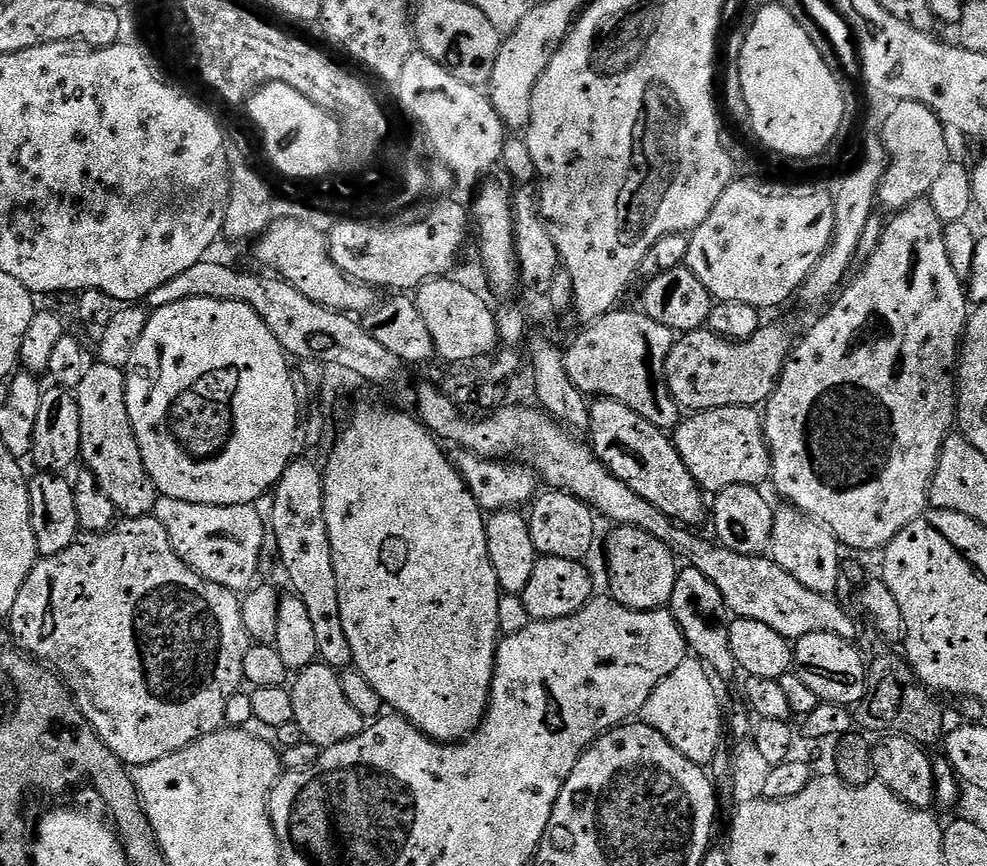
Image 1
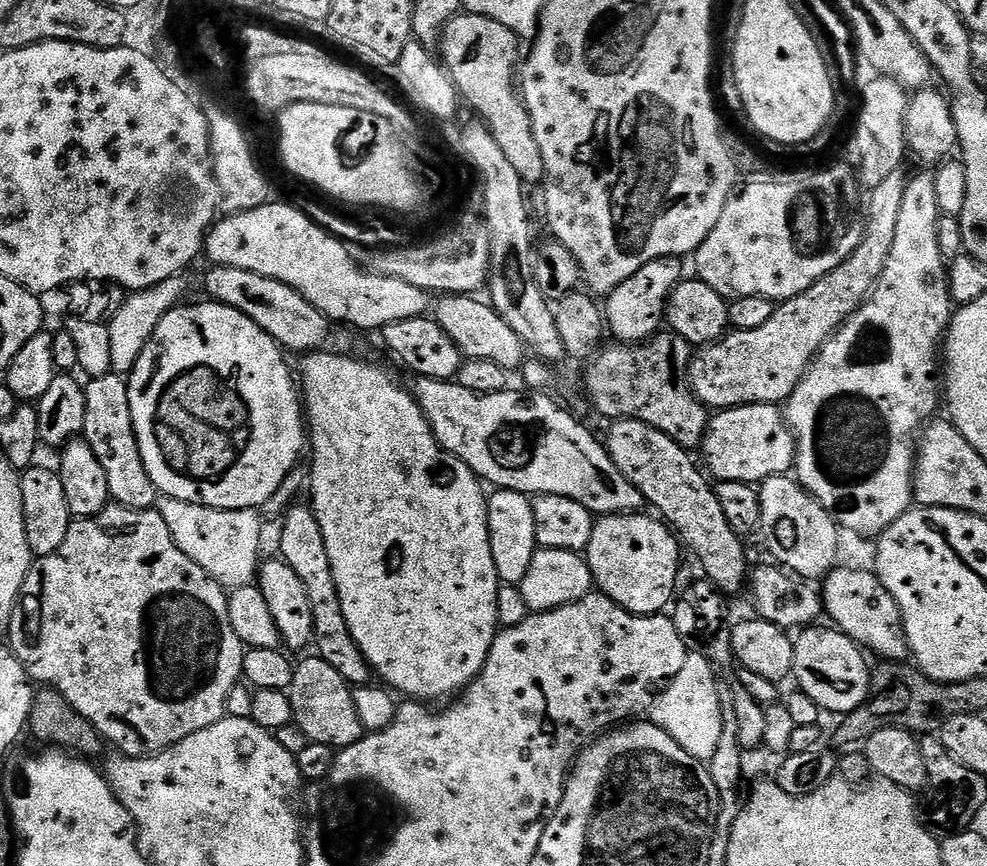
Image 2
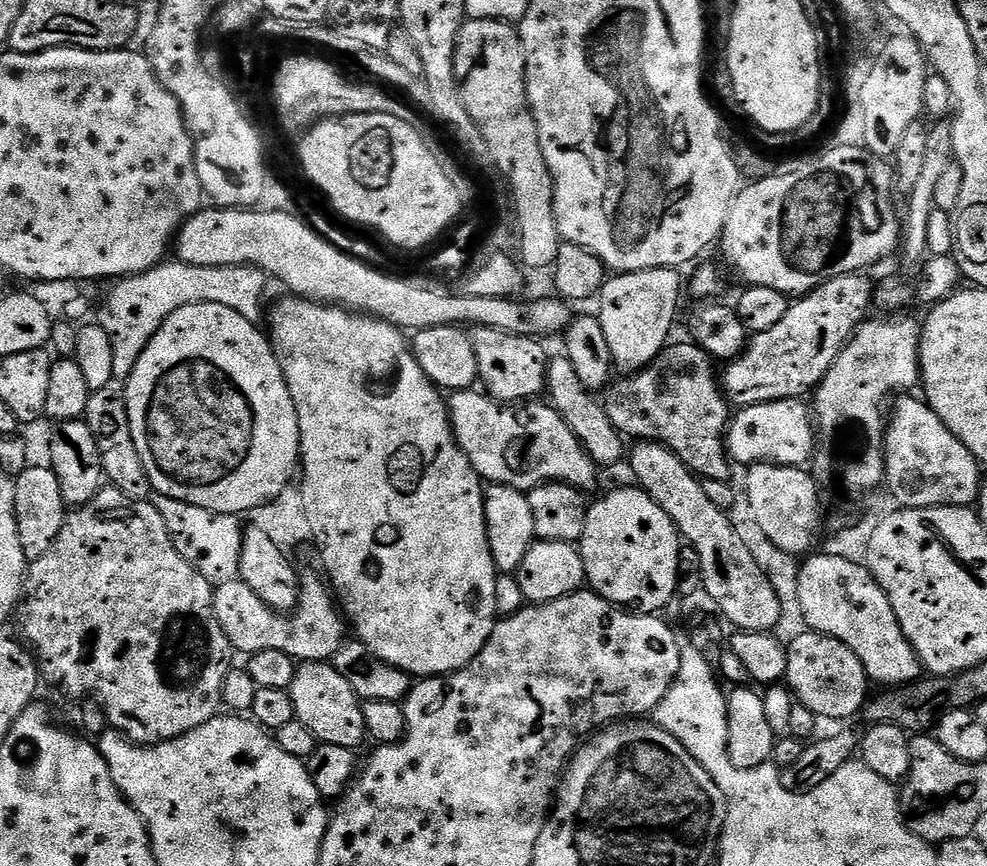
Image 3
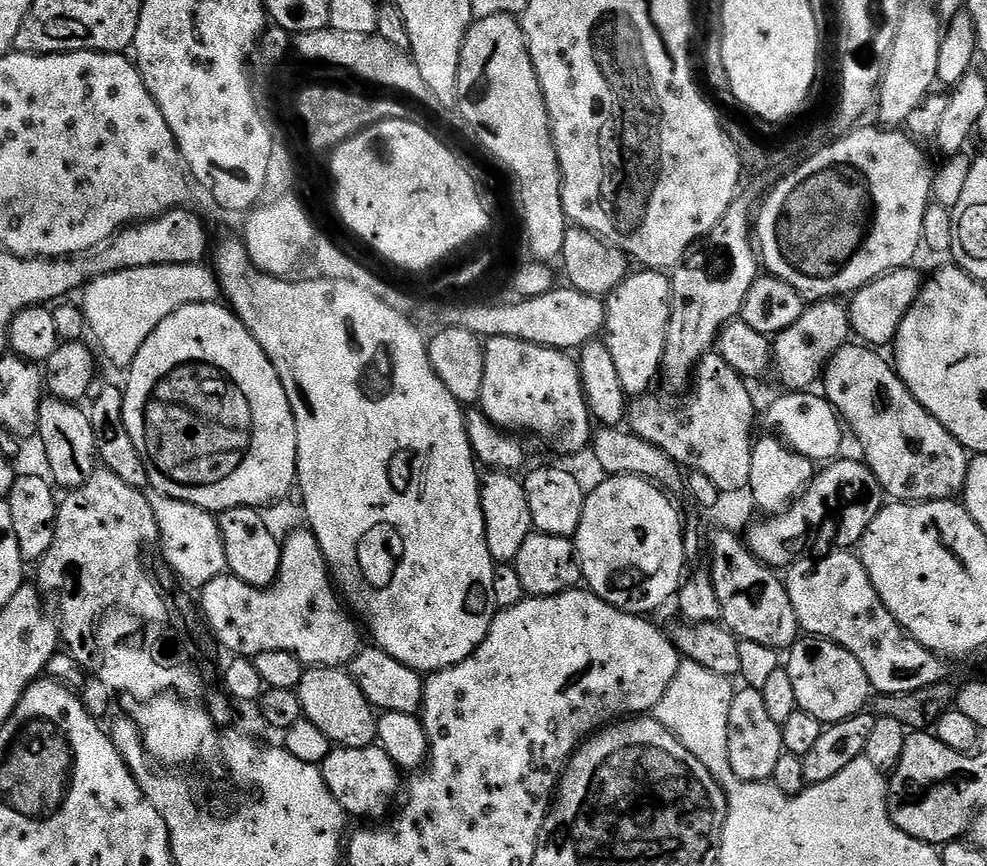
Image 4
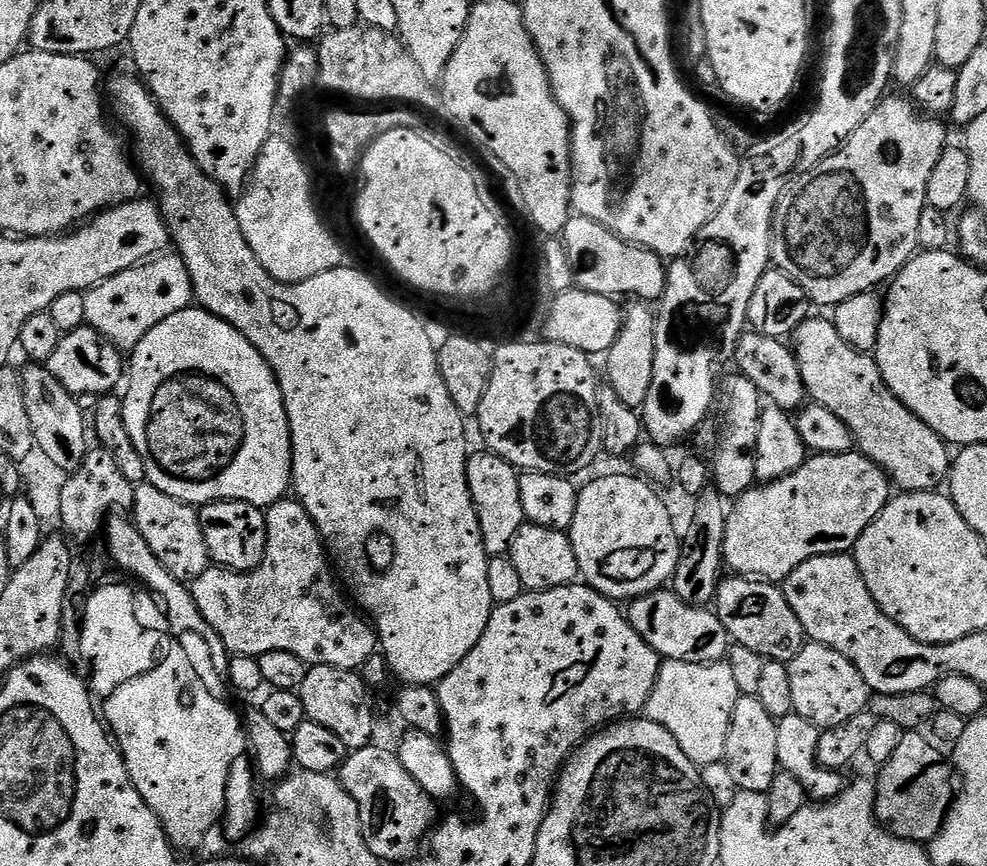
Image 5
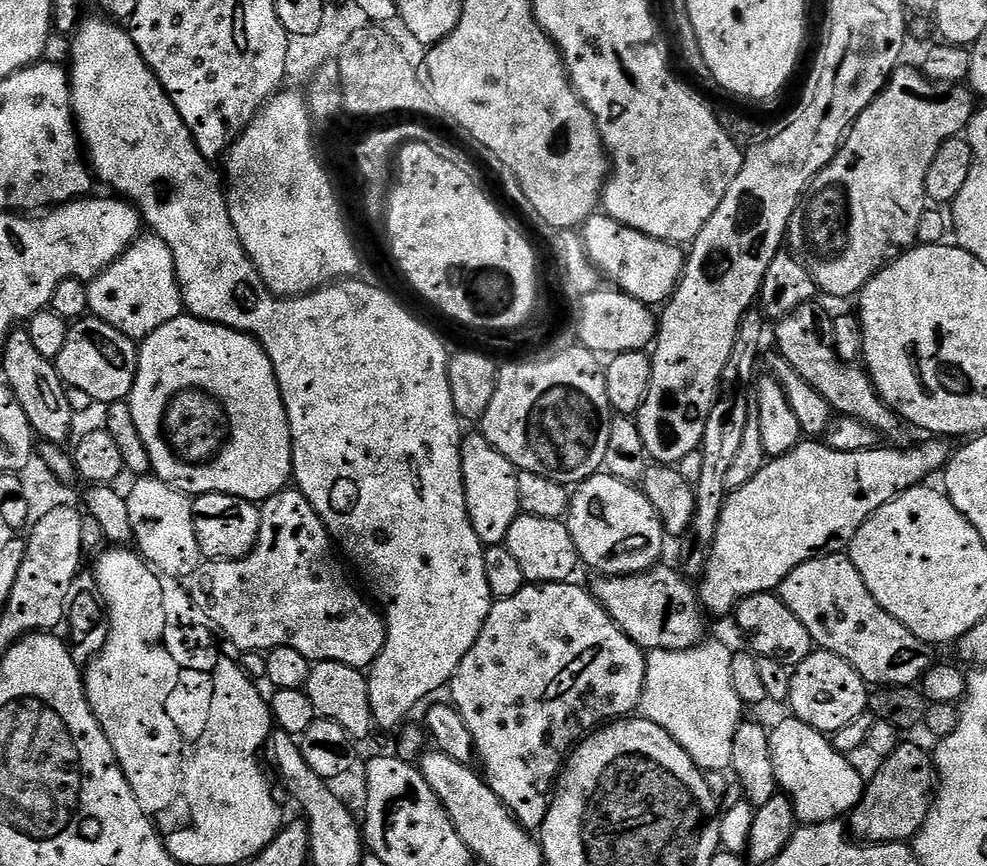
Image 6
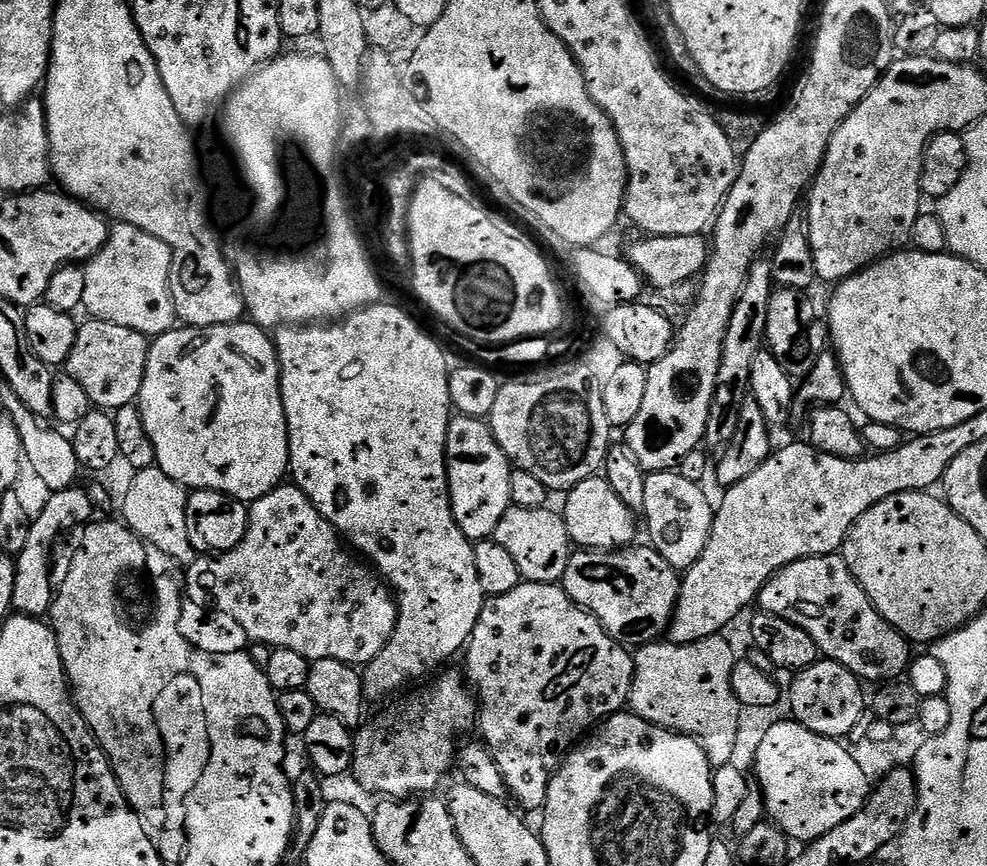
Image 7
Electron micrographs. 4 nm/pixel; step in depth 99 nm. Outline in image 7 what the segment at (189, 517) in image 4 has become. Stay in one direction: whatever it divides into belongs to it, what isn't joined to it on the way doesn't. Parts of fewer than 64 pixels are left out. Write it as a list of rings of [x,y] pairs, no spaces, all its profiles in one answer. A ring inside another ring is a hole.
[[[158,467],[136,472],[133,477],[124,492],[123,523],[155,551],[157,548],[162,555],[177,560],[181,566],[191,564],[197,559],[198,553],[194,546],[190,546],[190,537],[186,535],[186,506],[189,493]]]

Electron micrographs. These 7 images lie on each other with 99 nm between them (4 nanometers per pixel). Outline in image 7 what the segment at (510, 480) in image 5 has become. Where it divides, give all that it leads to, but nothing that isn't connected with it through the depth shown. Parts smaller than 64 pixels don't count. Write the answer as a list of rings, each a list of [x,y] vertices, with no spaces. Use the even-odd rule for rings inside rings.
[[[461,414],[453,415],[448,423],[444,457],[448,459],[448,489],[452,513],[466,538],[470,541],[495,537],[502,514],[512,507],[510,474],[513,465],[498,446],[491,427],[483,419]]]

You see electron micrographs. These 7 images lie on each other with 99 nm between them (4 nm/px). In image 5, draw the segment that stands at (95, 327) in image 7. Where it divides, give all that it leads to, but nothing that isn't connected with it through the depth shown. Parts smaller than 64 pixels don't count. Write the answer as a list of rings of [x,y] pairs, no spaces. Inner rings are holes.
[[[87,326],[63,333],[58,342],[58,350],[50,354],[46,367],[50,374],[54,374],[54,378],[58,378],[58,382],[62,382],[62,386],[66,386],[66,390],[70,390],[70,394],[77,398],[99,398],[115,393],[116,387],[119,384],[121,387],[126,376],[126,360],[120,349],[112,345],[105,336]]]

